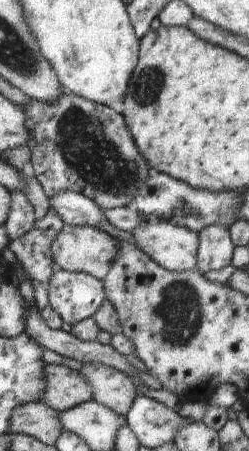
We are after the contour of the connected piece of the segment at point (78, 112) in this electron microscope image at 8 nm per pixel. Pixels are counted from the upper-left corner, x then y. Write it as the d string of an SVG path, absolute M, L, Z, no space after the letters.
M65 92L59 99L49 103L32 99L32 102L25 106L25 111L31 136L38 141L32 159L36 176L50 199L62 191L73 190L94 199L104 210L130 207L137 203L141 189L154 170L141 153L123 112L71 92Z

